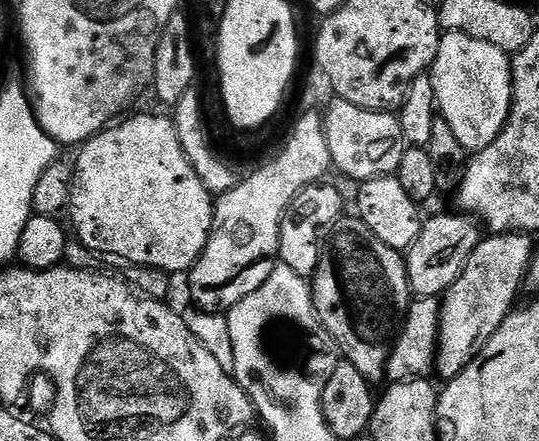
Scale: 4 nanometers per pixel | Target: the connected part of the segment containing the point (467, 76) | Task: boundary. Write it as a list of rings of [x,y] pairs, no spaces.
[[[445,33],[430,77],[439,117],[450,124],[465,152],[485,150],[504,130],[512,107],[512,58],[504,51],[465,34]]]

